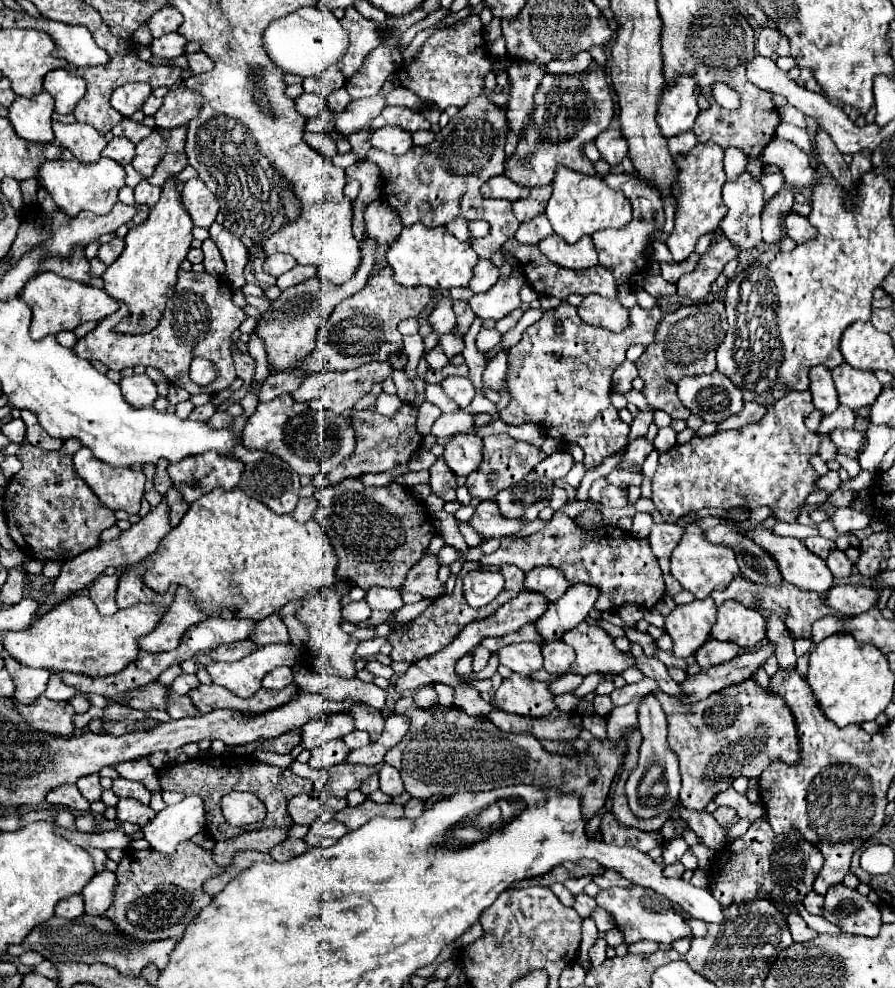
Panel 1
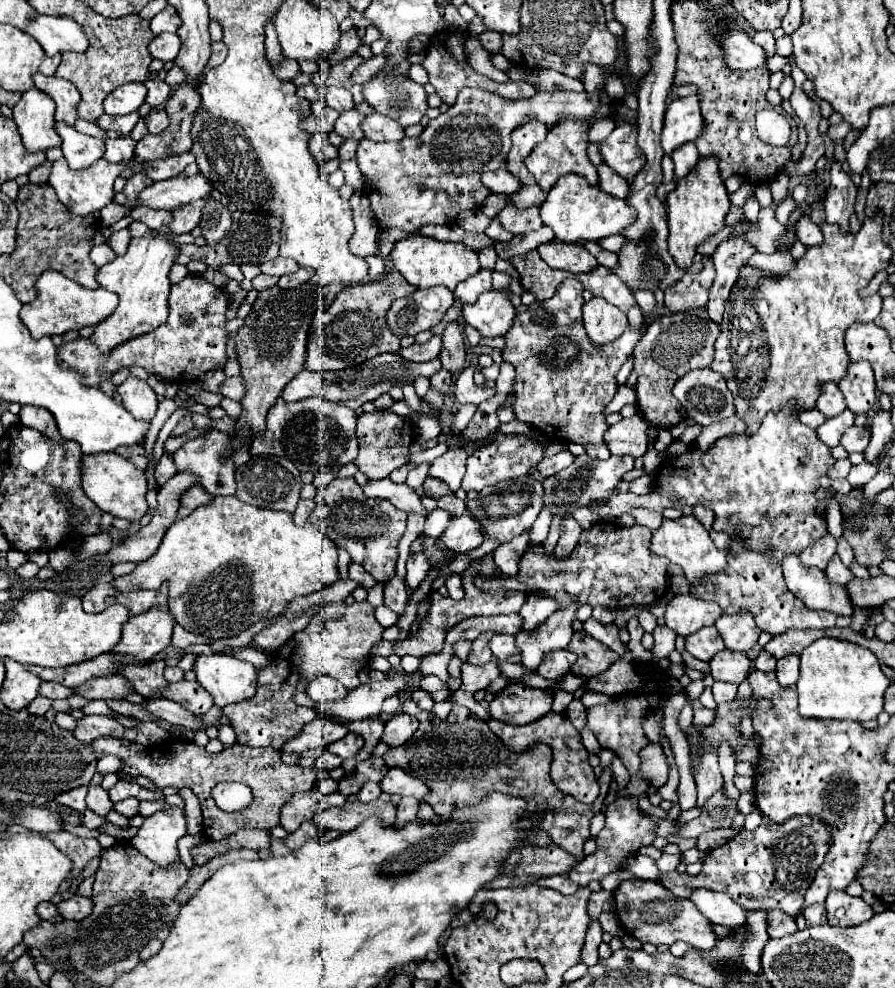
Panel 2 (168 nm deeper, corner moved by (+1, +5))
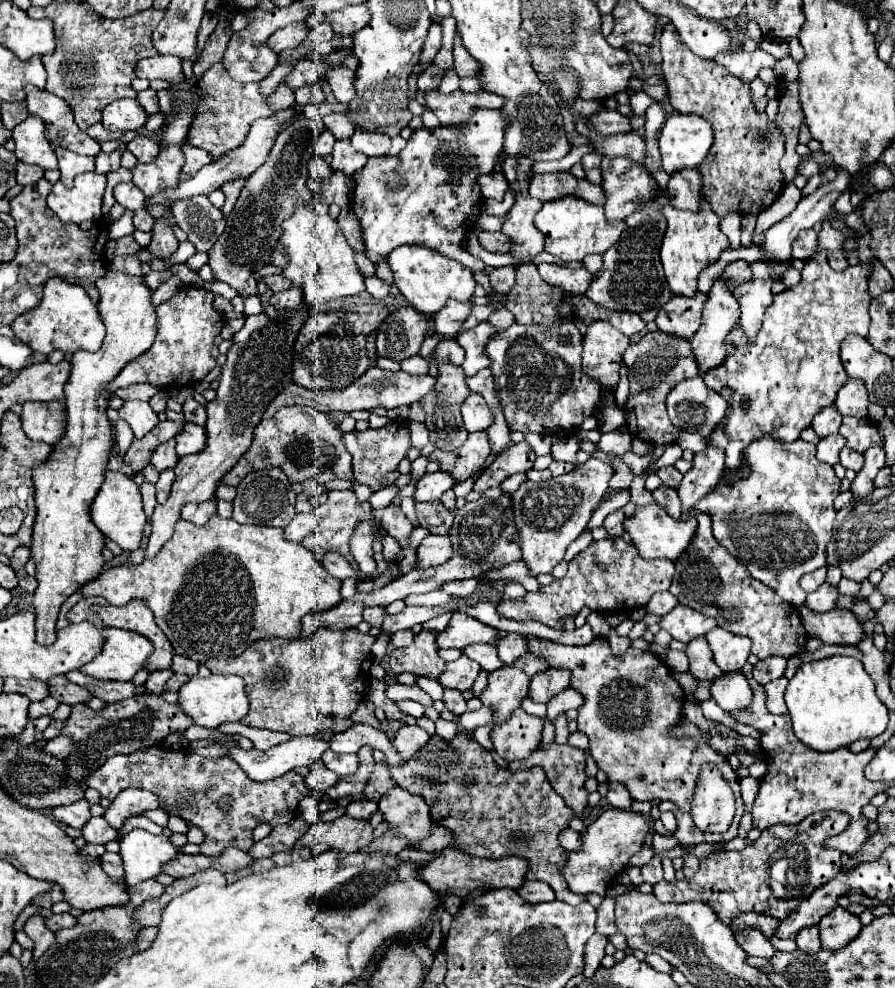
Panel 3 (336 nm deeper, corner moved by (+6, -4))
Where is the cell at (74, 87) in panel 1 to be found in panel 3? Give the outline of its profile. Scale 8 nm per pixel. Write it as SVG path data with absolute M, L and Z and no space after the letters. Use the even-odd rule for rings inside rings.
M25 85L27 91L27 109L31 115L37 115L45 123L45 135L51 143L59 143L67 149L73 149L81 155L97 155L101 151L99 143L93 141L87 133L79 131L73 109L61 97L37 89L35 85Z

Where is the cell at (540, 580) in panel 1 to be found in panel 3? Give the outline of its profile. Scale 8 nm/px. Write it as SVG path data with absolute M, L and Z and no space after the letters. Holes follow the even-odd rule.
M507 633L503 639L497 641L497 651L505 665L511 665L517 657L527 653L527 649L529 649L529 641L519 633Z

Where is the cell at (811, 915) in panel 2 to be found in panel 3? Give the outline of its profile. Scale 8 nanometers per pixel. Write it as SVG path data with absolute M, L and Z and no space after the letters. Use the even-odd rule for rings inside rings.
M813 925L813 927L807 927L807 929L801 929L797 933L797 947L801 951L819 951L821 949L821 943L819 943L819 927Z

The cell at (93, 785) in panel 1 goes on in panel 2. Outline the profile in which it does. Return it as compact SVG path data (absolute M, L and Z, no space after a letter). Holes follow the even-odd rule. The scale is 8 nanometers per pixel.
M90 786L88 796L86 796L86 804L88 804L88 810L92 810L94 814L104 816L104 818L110 810L114 810L112 800L108 798L108 792L102 786Z

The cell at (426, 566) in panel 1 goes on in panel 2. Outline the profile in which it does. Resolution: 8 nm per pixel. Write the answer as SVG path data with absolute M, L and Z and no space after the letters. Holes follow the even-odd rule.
M394 576L392 580L388 580L386 590L384 590L384 606L390 608L398 616L404 612L404 608L402 608L402 592L406 592L404 578Z

